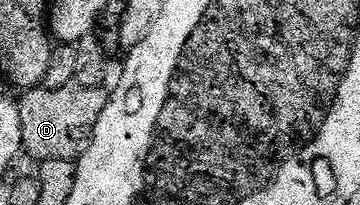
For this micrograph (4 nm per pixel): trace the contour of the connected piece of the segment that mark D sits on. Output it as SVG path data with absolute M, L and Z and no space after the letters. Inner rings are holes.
M77 83L59 89L39 87L25 90L18 101L23 150L27 154L30 152L38 163L48 159L77 162L90 145L86 135L94 135L88 131L94 131L107 100L105 88L89 89ZM68 119L72 119L74 125L68 125Z

